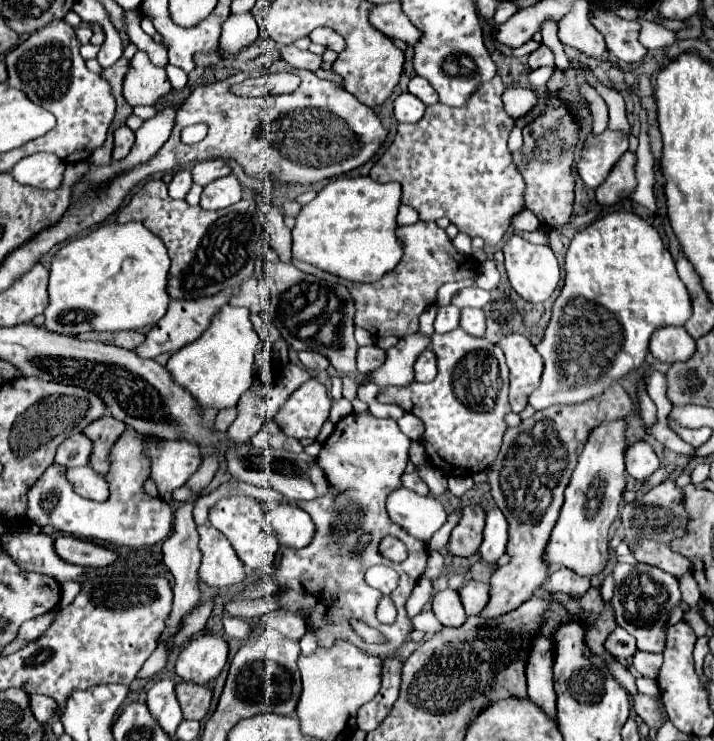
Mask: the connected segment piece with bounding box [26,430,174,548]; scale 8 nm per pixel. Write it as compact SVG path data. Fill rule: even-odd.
M126 430L122 440L112 448L112 468L104 476L110 484L110 498L106 502L94 502L78 496L72 484L64 478L64 468L56 462L40 476L40 480L28 492L28 520L38 526L54 526L60 532L72 534L82 540L94 540L116 546L142 548L164 540L172 530L172 510L166 502L146 496L144 482L150 472L150 460L146 458L142 436L134 430Z

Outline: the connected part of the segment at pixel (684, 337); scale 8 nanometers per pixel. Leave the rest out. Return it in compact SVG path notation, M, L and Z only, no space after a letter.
M664 326L654 332L650 340L650 352L666 364L676 364L676 362L686 362L690 356L694 356L696 342L694 338L686 332L686 328L676 328L676 326Z

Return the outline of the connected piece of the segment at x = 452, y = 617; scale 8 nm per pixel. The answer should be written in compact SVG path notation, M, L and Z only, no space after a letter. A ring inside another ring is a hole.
M442 590L434 596L432 602L432 610L436 614L436 618L444 624L444 626L460 626L466 622L466 612L462 608L462 600L458 596L458 590Z

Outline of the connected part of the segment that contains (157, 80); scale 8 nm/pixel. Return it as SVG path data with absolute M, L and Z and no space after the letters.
M138 50L132 58L130 70L124 80L124 98L130 106L154 106L170 92L170 82L164 68L154 66L146 52Z

